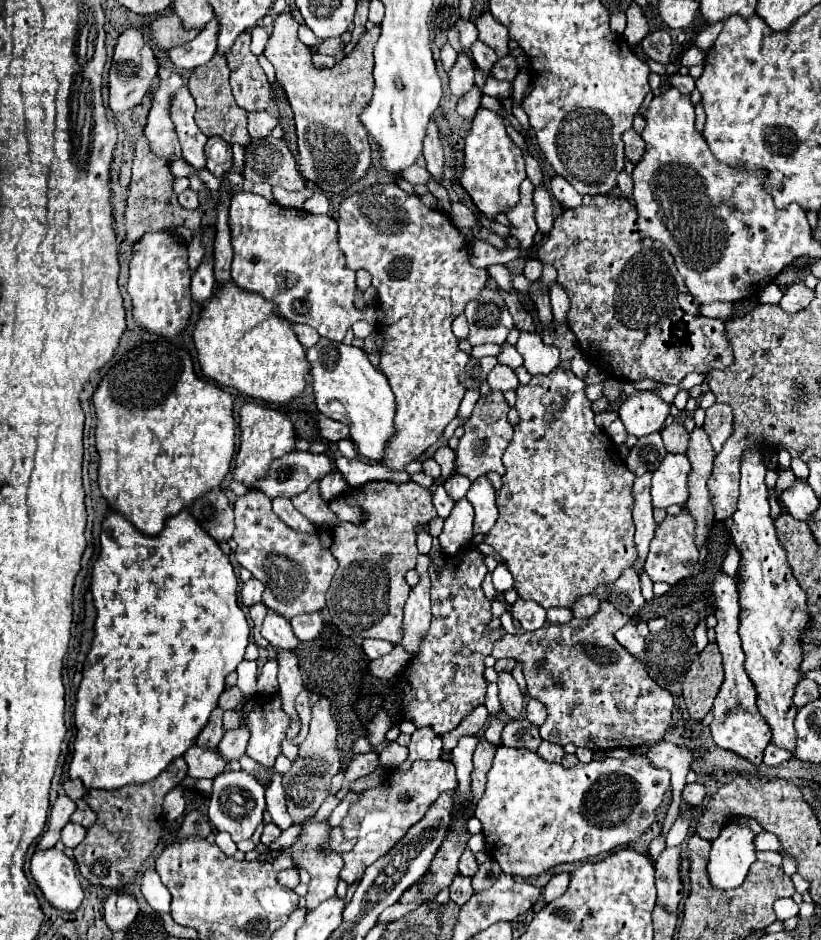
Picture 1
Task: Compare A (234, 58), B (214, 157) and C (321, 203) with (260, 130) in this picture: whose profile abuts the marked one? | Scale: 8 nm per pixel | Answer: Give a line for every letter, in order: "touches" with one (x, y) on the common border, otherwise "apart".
A: touches (257, 110)
B: apart
C: apart

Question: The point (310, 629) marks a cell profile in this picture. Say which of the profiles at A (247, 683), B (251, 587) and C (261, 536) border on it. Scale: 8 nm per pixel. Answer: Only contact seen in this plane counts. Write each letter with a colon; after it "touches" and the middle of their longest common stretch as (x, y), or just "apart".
A: apart
B: apart
C: touches (304, 613)

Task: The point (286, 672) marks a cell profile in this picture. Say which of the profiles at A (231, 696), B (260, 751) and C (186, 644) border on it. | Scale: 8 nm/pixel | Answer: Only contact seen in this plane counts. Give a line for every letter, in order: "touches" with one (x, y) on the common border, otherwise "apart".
A: apart
B: touches (285, 713)
C: apart

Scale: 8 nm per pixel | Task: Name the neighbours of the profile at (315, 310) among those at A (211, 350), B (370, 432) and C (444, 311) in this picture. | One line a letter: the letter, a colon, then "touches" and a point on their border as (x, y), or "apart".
A: touches (264, 298)
B: touches (331, 340)
C: touches (340, 248)

